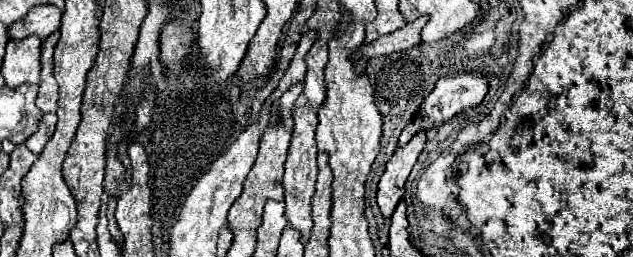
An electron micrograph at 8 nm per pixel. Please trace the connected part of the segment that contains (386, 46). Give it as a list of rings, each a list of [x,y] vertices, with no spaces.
[[[421,16],[415,22],[405,24],[401,30],[397,30],[393,34],[381,36],[381,38],[373,40],[371,44],[363,44],[361,46],[363,56],[373,58],[373,56],[383,56],[383,54],[393,54],[393,52],[401,52],[401,50],[407,50],[407,48],[419,44],[421,42],[419,34],[421,34],[421,28],[425,26],[425,20],[427,20],[427,16]]]

